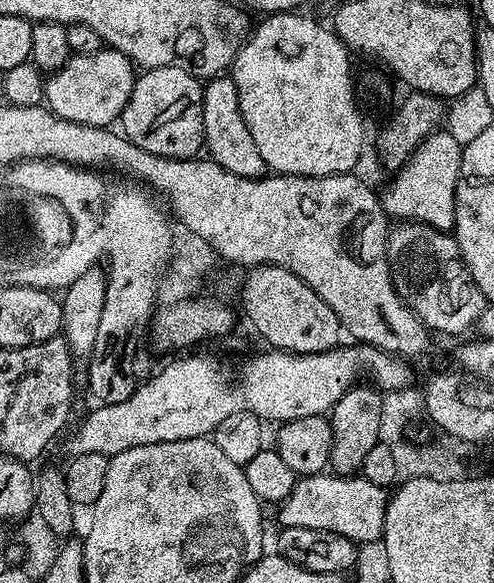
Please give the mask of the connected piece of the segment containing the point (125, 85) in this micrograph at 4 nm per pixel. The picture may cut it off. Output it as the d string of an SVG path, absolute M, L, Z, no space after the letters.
M102 48L92 54L71 55L66 65L47 77L43 85L44 100L59 118L72 123L108 128L124 111L135 79L136 68L132 59L117 50Z

